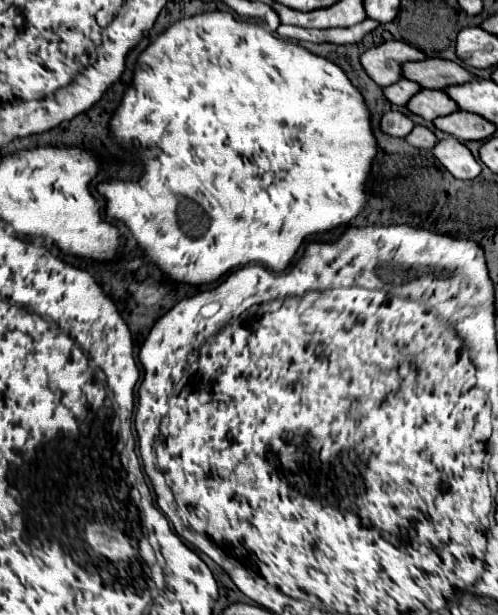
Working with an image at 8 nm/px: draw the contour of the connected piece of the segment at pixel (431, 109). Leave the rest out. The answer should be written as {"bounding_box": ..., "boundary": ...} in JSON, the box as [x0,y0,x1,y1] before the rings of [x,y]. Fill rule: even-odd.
{"bounding_box":[407,90,459,120],"boundary":[[[421,90],[409,100],[407,108],[425,120],[449,116],[459,110],[457,102],[453,102],[445,90]]]}

